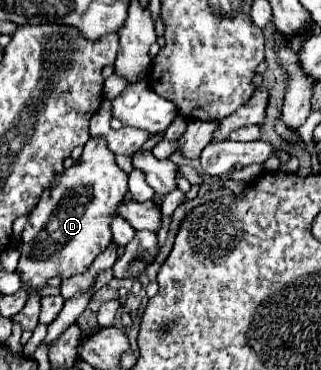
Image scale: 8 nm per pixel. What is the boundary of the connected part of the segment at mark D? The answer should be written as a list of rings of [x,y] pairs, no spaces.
[[[90,137],[82,157],[64,173],[58,173],[54,185],[42,193],[40,203],[28,215],[22,231],[22,255],[18,273],[22,285],[36,289],[46,287],[50,277],[68,279],[86,273],[92,261],[106,249],[112,239],[110,223],[114,209],[128,191],[128,175],[116,165],[104,137]]]

